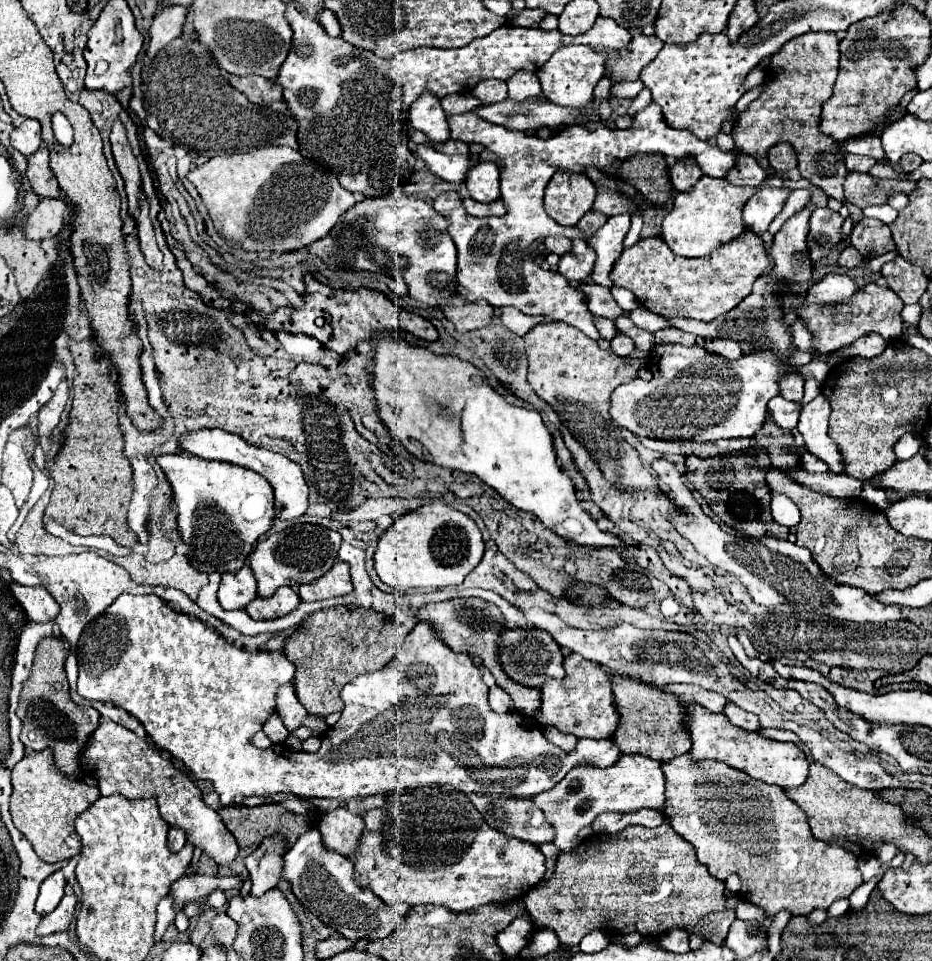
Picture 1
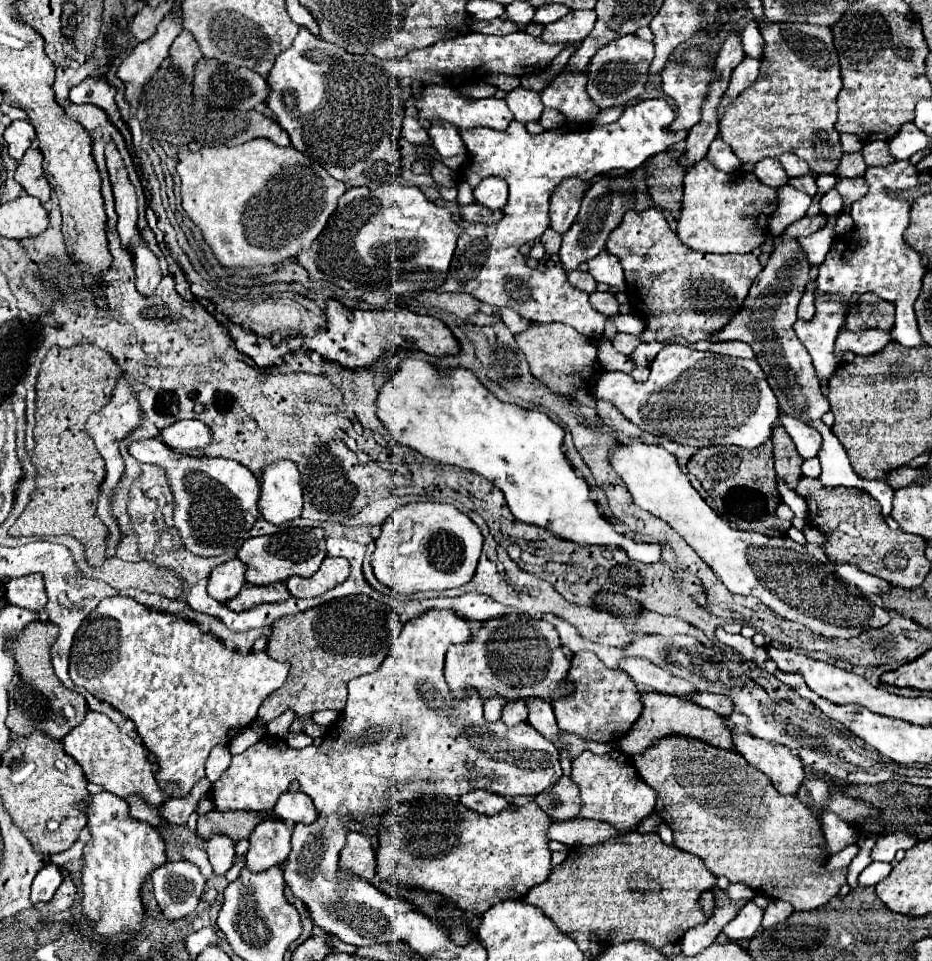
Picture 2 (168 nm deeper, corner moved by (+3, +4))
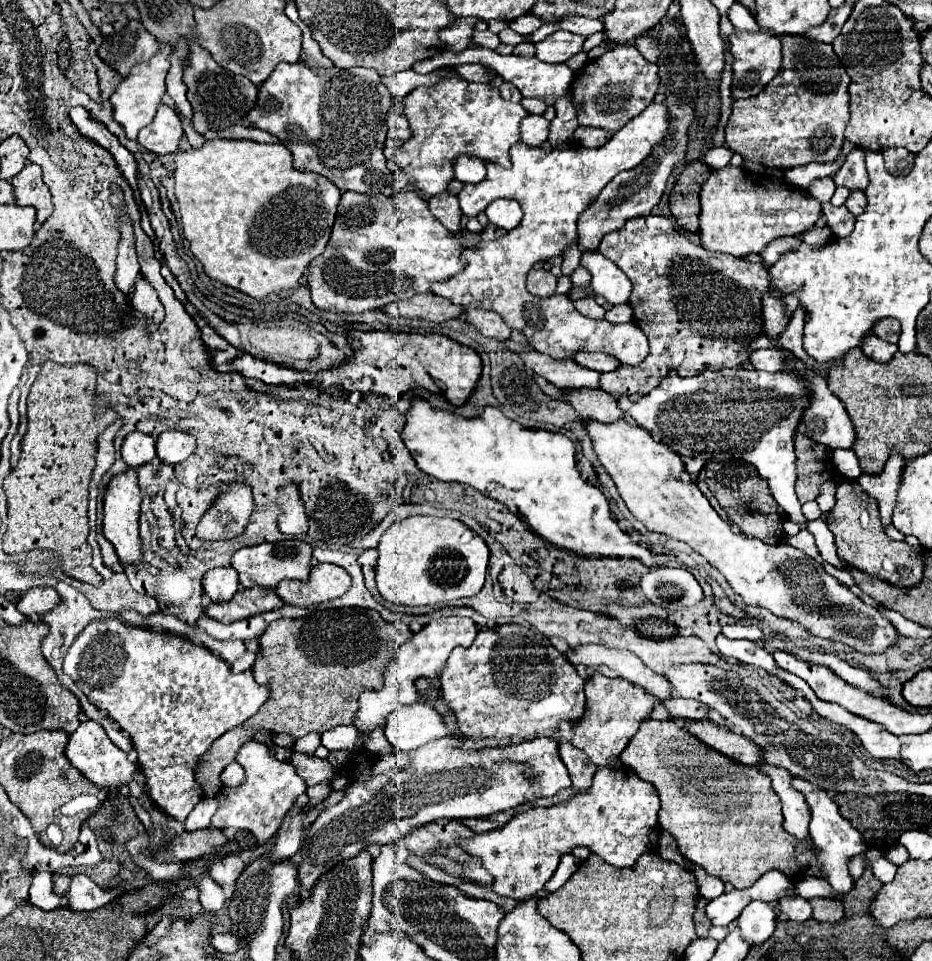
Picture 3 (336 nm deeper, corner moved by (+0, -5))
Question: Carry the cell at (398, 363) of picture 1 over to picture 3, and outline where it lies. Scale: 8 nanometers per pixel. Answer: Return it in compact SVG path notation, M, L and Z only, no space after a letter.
M414 398L406 414L404 440L422 472L442 482L472 486L484 496L502 502L536 534L558 548L584 556L636 558L646 566L668 562L666 556L652 554L620 530L606 496L580 478L574 458L576 446L560 432L526 430L494 406L484 408L478 418L462 418L434 410L426 400Z

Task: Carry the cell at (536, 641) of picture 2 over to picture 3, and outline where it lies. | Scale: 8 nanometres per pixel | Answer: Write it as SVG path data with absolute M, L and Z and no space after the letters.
M518 624L480 630L472 646L454 648L440 680L444 682L442 696L456 718L460 734L472 740L496 738L500 746L520 744L538 736L546 736L550 734L550 730L574 724L584 716L586 710L584 680L578 676L576 668L550 644L546 636Z

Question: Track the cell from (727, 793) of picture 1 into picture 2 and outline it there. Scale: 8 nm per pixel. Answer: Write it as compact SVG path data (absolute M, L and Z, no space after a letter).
M669 737L633 761L641 779L657 791L655 811L671 827L675 847L701 857L715 877L747 883L755 893L791 903L795 911L825 905L847 883L845 867L831 871L825 865L825 837L811 811L795 795L781 795L739 753Z

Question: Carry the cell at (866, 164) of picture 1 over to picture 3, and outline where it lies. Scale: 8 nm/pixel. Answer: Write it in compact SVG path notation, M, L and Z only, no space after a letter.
M888 148L882 154L884 154L886 170L894 176L906 176L914 168L916 154L908 152L906 148Z

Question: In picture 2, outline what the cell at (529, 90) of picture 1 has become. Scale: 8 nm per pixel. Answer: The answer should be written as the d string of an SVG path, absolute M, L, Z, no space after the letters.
M515 87L505 95L505 101L511 109L511 113L515 115L517 121L527 123L527 121L537 121L541 111L543 111L543 103L541 103L541 95L537 91L525 89L525 87Z

